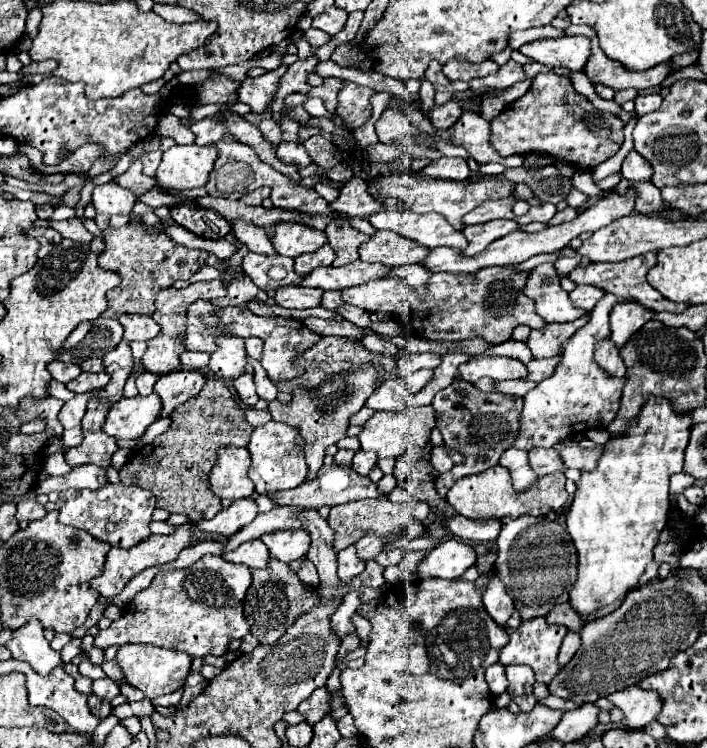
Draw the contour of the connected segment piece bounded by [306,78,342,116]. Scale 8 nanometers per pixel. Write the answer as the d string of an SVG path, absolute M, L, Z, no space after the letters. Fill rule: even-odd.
M326 78L320 88L312 88L306 96L308 96L308 98L310 98L310 96L316 96L316 98L324 100L326 110L336 116L336 104L338 104L336 94L338 94L338 88L340 88L340 86L342 86L342 80L338 80L338 78Z

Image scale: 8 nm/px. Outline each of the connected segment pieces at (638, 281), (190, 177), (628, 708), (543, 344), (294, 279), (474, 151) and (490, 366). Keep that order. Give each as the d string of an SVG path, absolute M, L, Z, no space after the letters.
M646 252L642 256L634 256L630 260L624 262L616 262L616 264L588 264L584 266L576 266L572 272L568 272L566 276L570 280L574 280L576 284L590 284L590 286L598 286L608 294L614 294L618 298L634 298L636 302L640 302L642 306L654 310L654 312L682 312L684 308L688 308L688 304L676 304L666 300L658 290L654 290L648 282L646 282L646 274L650 272L650 268L654 268L656 264L656 252Z
M174 146L164 152L156 172L156 180L164 188L196 188L208 182L208 174L214 168L218 150L210 146Z
M628 686L622 690L616 690L614 694L606 696L616 708L624 714L624 726L626 728L644 728L648 722L652 722L658 714L660 696L654 696L654 692L642 692L638 686Z
M587 314L572 322L549 323L540 328L532 330L528 336L528 348L532 350L534 358L552 358L560 354L562 344L574 336L574 332L589 321L590 315Z
M248 252L242 260L244 272L260 290L276 290L280 286L298 286L304 278L294 272L292 258L286 256L266 256Z
M464 112L458 122L464 124L454 124L448 132L452 134L452 142L456 146L464 146L479 165L488 163L504 164L508 168L521 167L524 156L515 154L506 158L498 156L494 148L490 146L490 122L486 122L480 114L474 112Z
M478 354L472 356L468 362L460 364L458 372L466 382L476 382L482 376L488 376L492 380L510 380L510 378L524 378L526 366L520 360L508 356Z

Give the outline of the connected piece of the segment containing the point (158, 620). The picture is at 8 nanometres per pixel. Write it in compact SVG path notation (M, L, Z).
M212 554L202 556L190 568L158 572L152 584L138 592L122 610L122 616L94 636L94 644L104 650L108 646L142 642L186 652L192 658L206 654L222 656L228 652L230 640L242 638L250 632L242 614L248 586L250 568L234 566Z

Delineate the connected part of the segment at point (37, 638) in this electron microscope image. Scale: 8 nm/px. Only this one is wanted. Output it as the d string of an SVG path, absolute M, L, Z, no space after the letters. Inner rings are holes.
M34 618L28 620L22 628L14 630L12 640L6 642L6 648L12 652L14 660L28 662L38 674L46 674L62 662L60 652L50 648L40 622Z

